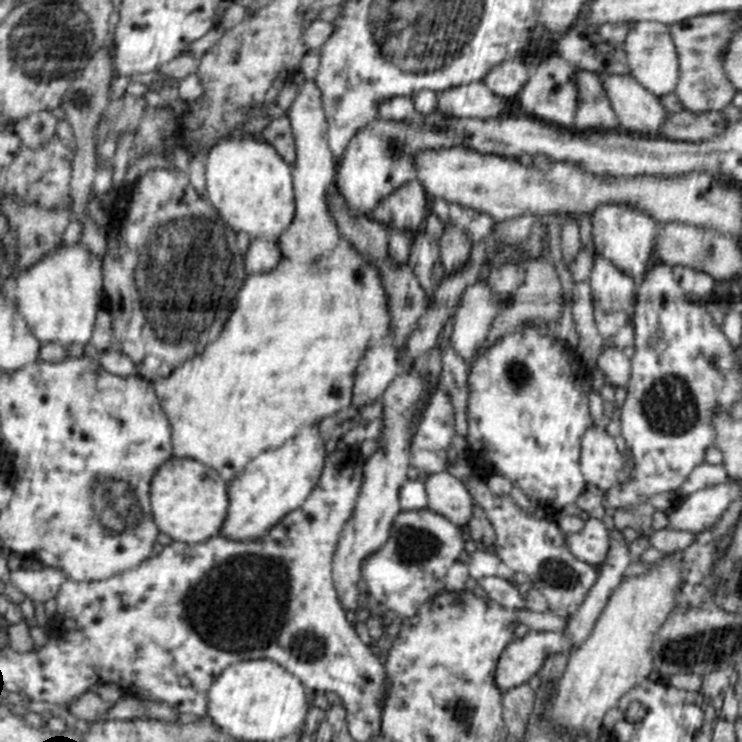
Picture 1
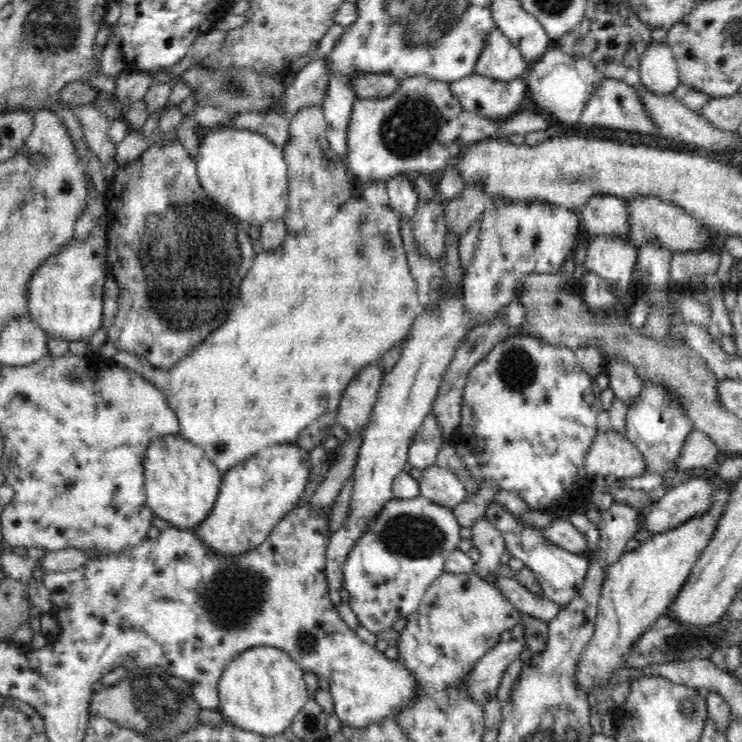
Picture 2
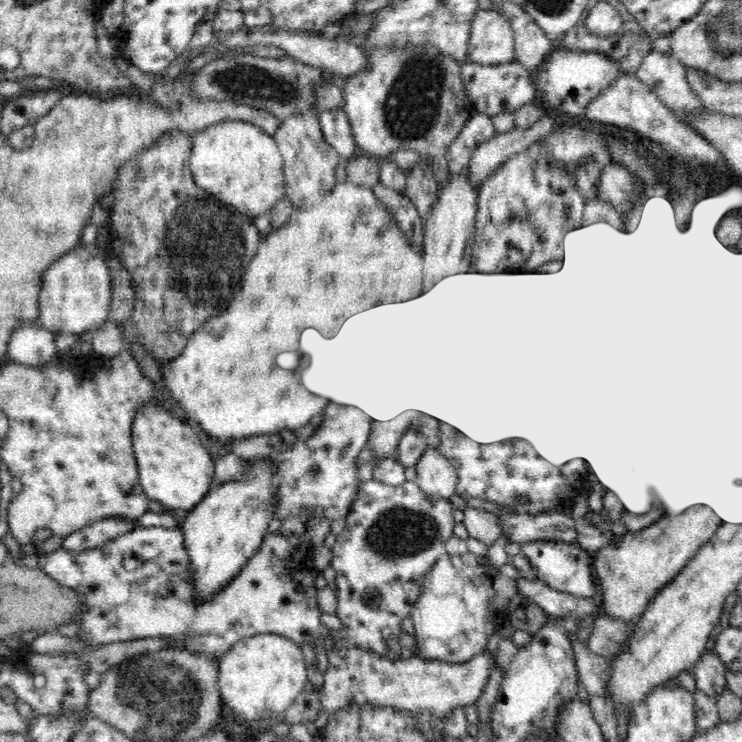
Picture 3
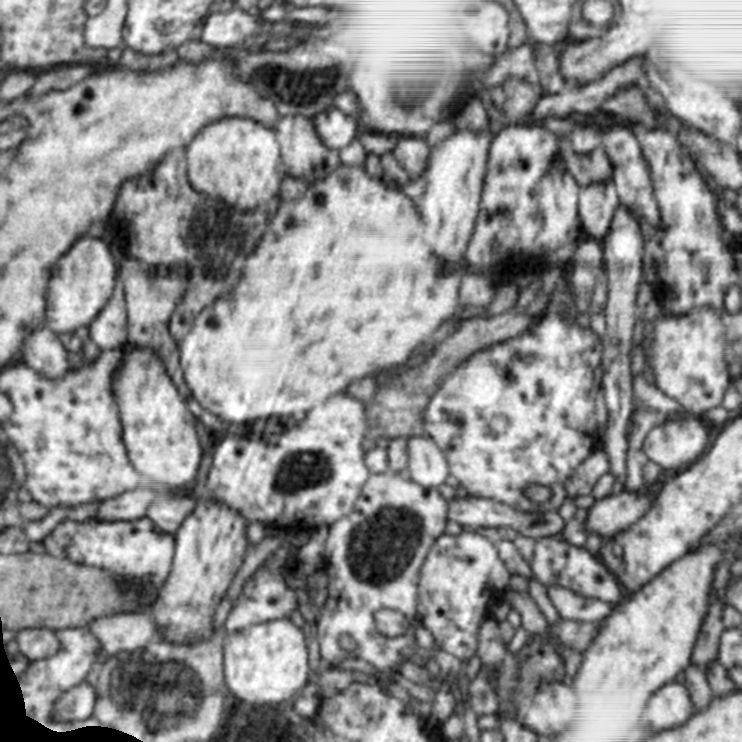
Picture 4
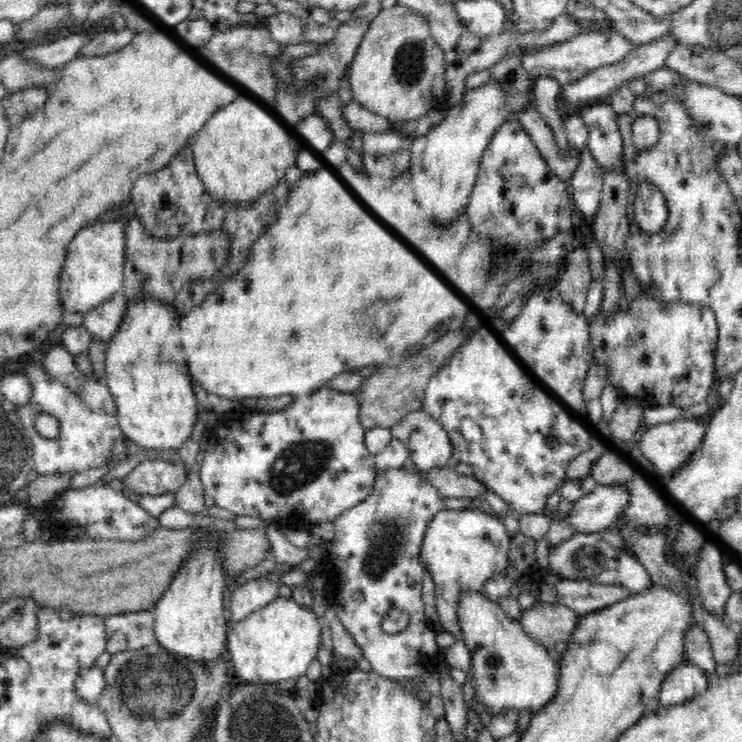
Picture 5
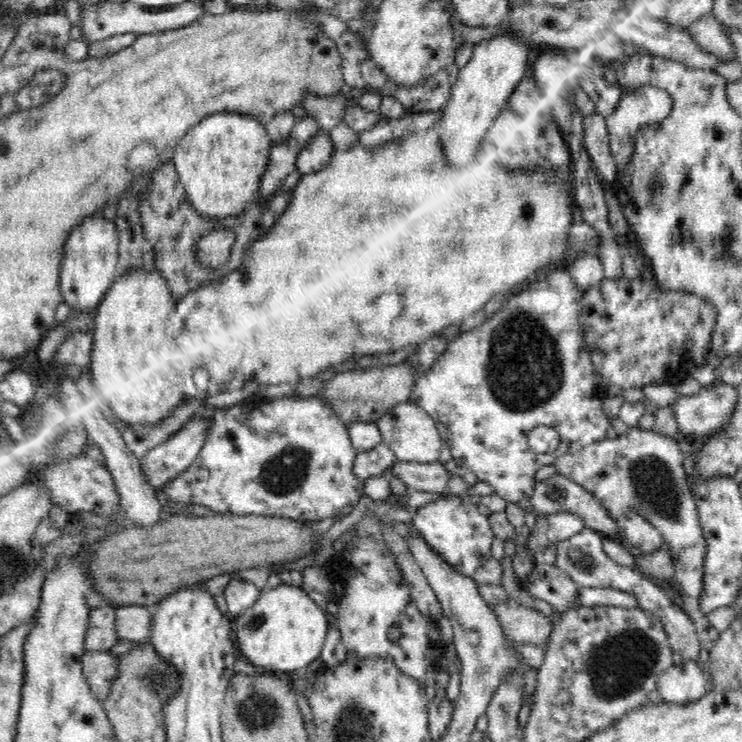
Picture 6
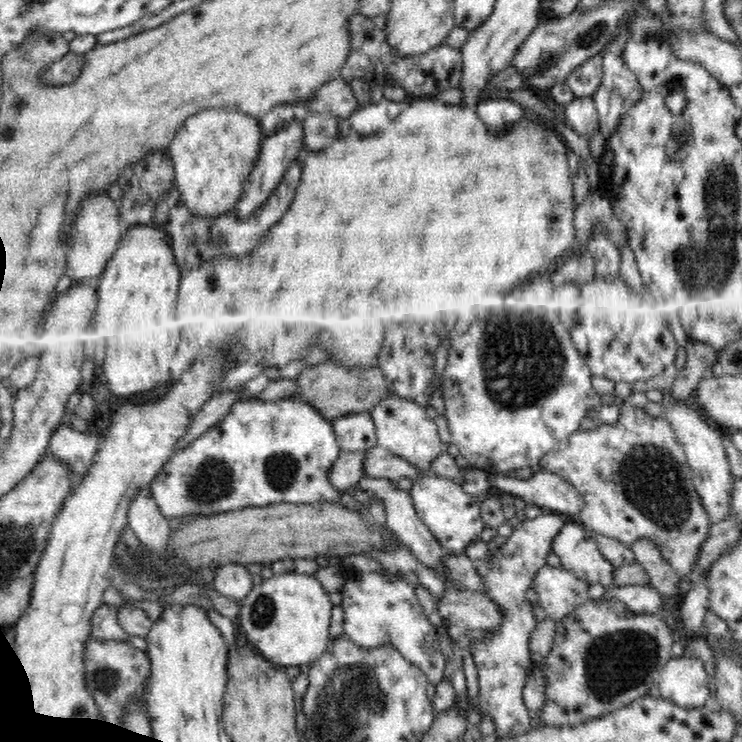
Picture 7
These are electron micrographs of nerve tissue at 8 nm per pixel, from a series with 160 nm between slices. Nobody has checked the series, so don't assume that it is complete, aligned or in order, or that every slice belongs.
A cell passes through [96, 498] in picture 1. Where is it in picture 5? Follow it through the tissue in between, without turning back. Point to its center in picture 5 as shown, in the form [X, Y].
[88, 435]

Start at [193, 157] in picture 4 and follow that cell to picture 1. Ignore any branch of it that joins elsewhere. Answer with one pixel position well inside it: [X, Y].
[248, 183]

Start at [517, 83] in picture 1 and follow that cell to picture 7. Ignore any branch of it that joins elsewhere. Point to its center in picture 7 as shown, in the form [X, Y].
[476, 0]

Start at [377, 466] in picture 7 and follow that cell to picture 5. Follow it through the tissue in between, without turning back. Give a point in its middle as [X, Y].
[449, 482]

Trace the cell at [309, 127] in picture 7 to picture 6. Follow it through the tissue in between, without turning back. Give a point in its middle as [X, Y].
[321, 148]

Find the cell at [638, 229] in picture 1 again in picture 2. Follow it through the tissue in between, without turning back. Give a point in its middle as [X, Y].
[604, 214]

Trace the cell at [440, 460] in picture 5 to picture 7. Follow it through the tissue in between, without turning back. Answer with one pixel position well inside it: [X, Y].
[402, 427]

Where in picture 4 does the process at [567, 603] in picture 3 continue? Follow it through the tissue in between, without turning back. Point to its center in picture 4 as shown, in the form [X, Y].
[571, 606]

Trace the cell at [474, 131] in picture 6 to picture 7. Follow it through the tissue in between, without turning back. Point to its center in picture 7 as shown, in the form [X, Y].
[491, 48]

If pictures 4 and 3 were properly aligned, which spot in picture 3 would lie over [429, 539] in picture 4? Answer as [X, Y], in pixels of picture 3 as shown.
[429, 539]

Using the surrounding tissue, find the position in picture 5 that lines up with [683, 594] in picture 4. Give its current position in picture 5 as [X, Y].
[696, 580]

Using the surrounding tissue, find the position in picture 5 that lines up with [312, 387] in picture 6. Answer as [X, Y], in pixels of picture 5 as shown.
[315, 382]

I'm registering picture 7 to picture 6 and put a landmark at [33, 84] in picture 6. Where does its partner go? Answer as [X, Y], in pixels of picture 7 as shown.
[32, 81]

